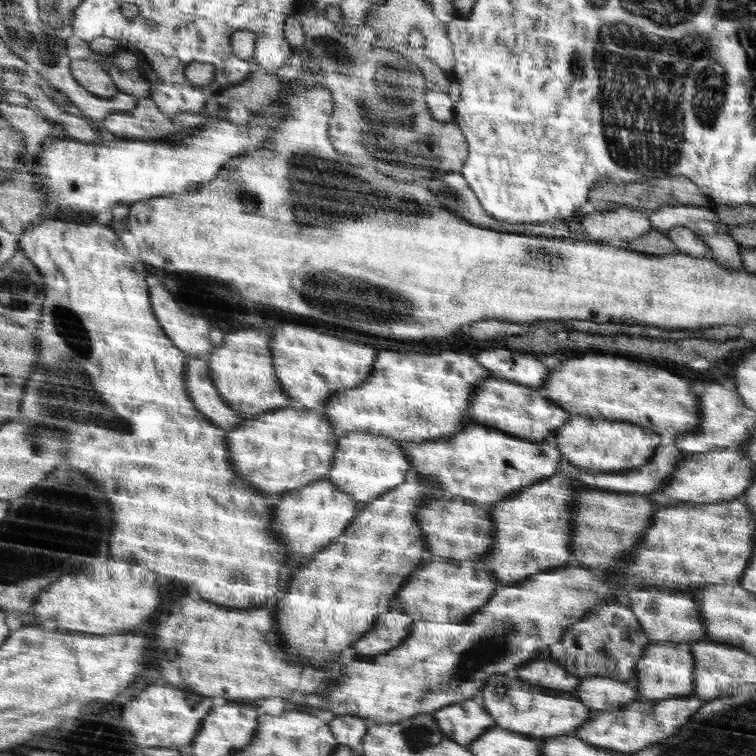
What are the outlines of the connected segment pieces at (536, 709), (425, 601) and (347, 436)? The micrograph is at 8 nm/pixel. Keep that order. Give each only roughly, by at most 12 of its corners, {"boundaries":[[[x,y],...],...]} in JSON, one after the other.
{"boundaries":[[[530,685],[528,712],[481,689],[498,727],[542,739],[582,728],[595,712],[570,691]],[[436,556],[396,602],[413,620],[459,623],[491,601],[481,561]],[[340,435],[326,478],[359,514],[411,475],[398,439]]]}

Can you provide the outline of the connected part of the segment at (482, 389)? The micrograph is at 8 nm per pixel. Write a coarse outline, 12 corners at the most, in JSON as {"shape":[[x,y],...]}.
{"shape":[[495,376],[475,424],[542,441],[572,418],[539,388]]}

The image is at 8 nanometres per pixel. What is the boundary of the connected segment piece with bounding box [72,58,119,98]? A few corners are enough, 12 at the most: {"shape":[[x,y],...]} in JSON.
{"shape":[[92,60],[72,62],[75,78],[92,94],[112,98],[114,80]]}

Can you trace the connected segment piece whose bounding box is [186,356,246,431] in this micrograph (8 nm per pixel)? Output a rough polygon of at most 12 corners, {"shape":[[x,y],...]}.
{"shape":[[190,356],[186,385],[198,411],[231,431],[246,416],[214,388],[205,357]]}

